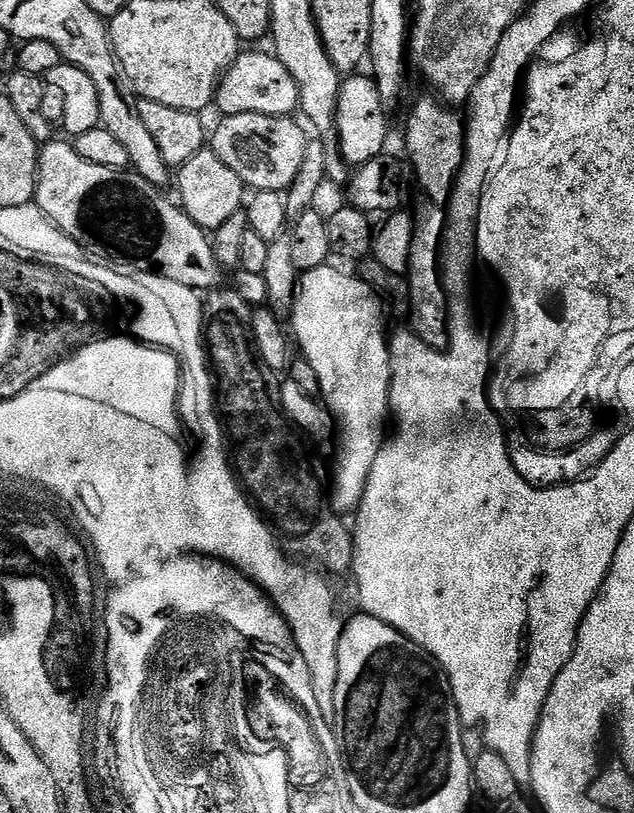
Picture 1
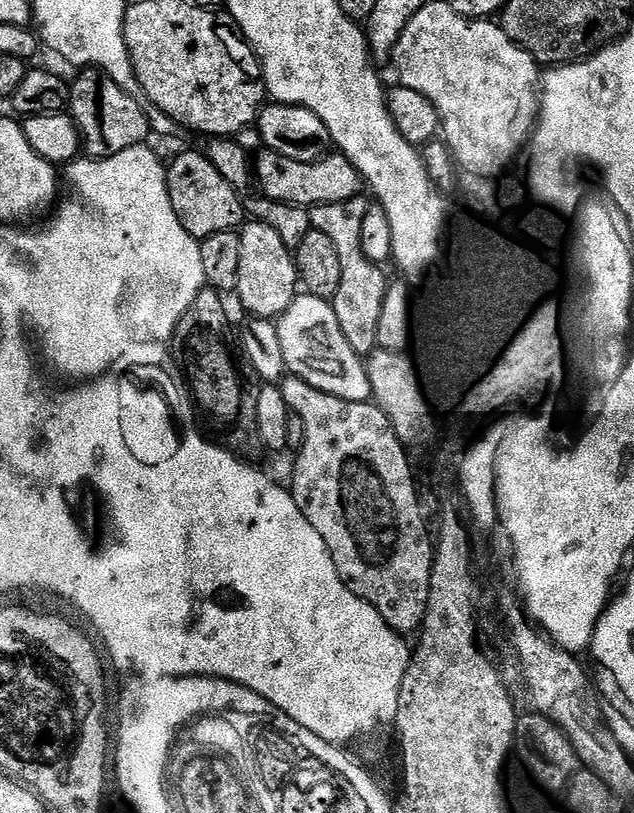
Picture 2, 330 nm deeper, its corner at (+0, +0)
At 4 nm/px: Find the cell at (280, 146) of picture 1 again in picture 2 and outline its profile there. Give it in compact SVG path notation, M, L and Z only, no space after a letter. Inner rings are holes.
M267 150L261 151L256 158L256 164L254 160L254 176L256 172L256 180L260 183L261 190L264 191L261 193L267 199L277 200L280 204L297 206L337 204L361 195L360 171L343 154L329 154L322 160L315 160L313 164L294 162L285 156L278 155L277 152Z

